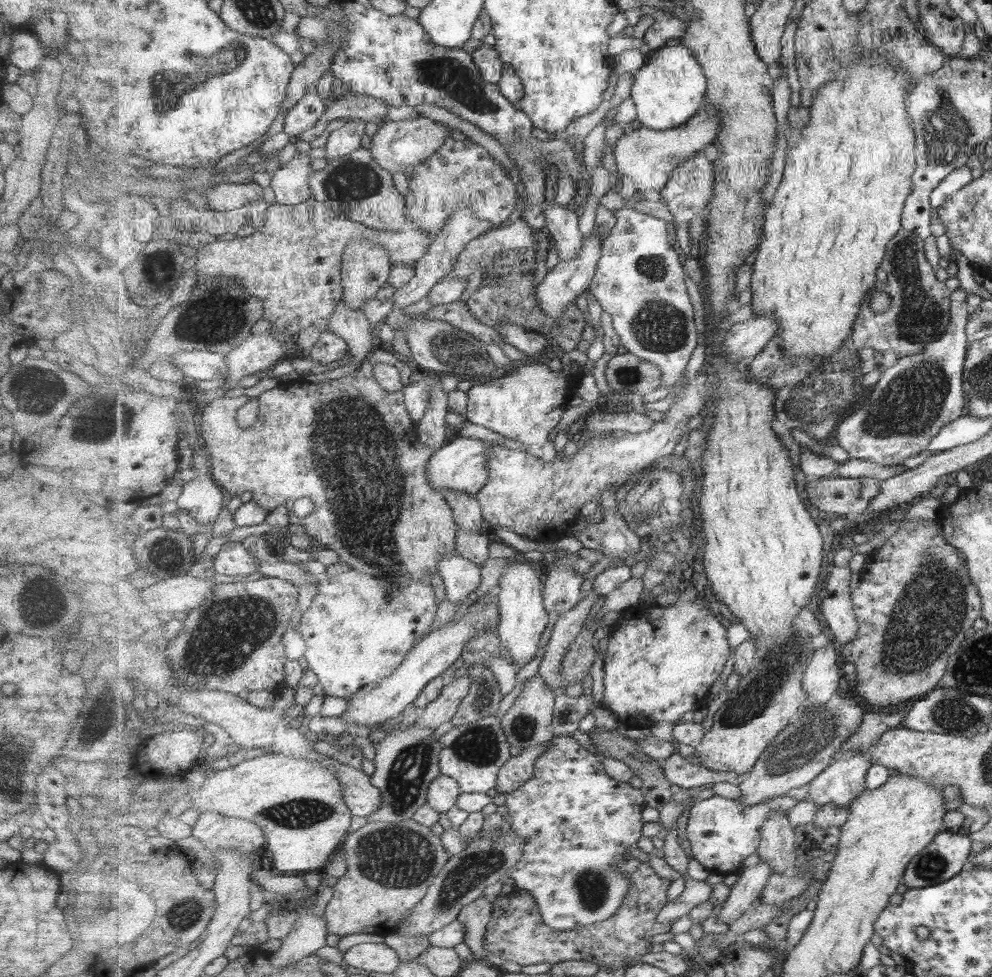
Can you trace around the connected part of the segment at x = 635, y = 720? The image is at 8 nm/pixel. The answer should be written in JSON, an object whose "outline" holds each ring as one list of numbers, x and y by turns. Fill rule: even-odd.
{"outline":[[697,597,696,600,685,600,683,598,677,599,673,605,662,607,660,605,653,605,643,607,641,605,633,606,628,610,620,613,619,619,612,625,612,631,608,639,608,645,605,647,605,695,603,695,602,707,611,711,619,721,627,724,637,724,639,728,651,728,656,722,667,721,673,726,682,722,681,716,685,712,694,712,697,708,705,705,706,698,710,693,711,687,719,680,719,677,724,673,726,664,733,658,734,649,729,646,728,622,726,622,716,611,715,607,702,600,702,597]]}

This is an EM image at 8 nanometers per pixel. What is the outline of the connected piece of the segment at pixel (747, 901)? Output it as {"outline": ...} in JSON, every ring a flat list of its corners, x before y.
{"outline":[[760,859,756,865,741,869,735,884,726,894,727,898,721,912,717,914,717,923,729,926,741,919,753,906,753,902,761,898,769,877,774,872,769,861]]}

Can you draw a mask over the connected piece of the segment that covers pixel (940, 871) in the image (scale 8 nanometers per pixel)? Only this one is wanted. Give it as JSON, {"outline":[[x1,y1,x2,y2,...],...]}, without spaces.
{"outline":[[945,830,919,853,907,867,904,884,923,888,950,881,963,872,965,860,972,856,971,838,961,830]]}

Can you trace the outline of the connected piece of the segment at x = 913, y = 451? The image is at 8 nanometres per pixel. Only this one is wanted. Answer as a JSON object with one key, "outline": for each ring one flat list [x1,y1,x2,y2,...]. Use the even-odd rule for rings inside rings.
{"outline":[[963,288,952,291,951,324,943,337,935,342,927,343,919,353,900,357,892,367,882,370,881,378,864,399,863,406,859,410,853,410,852,414,839,424,835,439,837,444,847,451,849,458,864,459,888,467,902,465,907,458,929,450,934,437,945,426,951,425,954,420,967,414,968,399,963,369,970,348,966,326,972,315,969,314,969,306,967,306,967,294]]}

